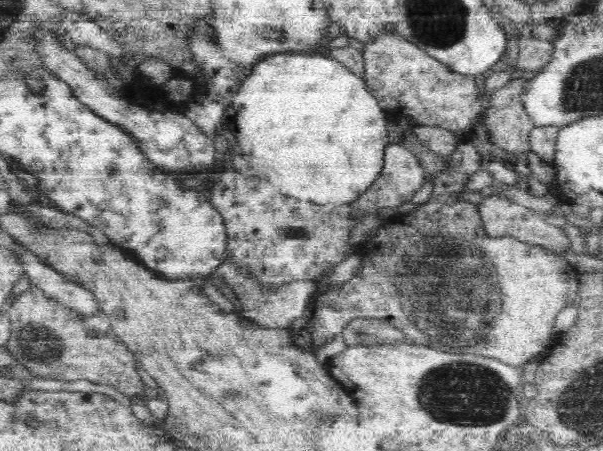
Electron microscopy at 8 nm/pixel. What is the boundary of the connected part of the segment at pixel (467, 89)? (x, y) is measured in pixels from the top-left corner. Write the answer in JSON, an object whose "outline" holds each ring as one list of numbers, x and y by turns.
{"outline":[[388,26,388,29,382,33,382,35,377,38,373,39,371,43,367,43,363,50,363,57,364,57,364,81,366,82,366,86,368,87,369,92,371,93,372,97,377,99,379,106,381,109,392,115,394,118,400,119,402,117,413,117,415,120,415,125,428,125,429,127,440,127,441,129,446,129,451,133,456,134,459,139,461,139,461,127,467,127,467,125,471,125,471,121,473,119,479,119,475,117,475,113,479,113,479,111,483,111,483,109,473,109,475,105,477,105,477,101,479,101,479,87,475,85,475,76,470,75,461,75,460,73,455,73,453,70,449,69,446,65,443,65,440,61,433,59,433,57,427,55,424,51,421,51,418,47,415,47,410,41,407,41,405,38,399,36,397,32,395,32,395,26]]}

